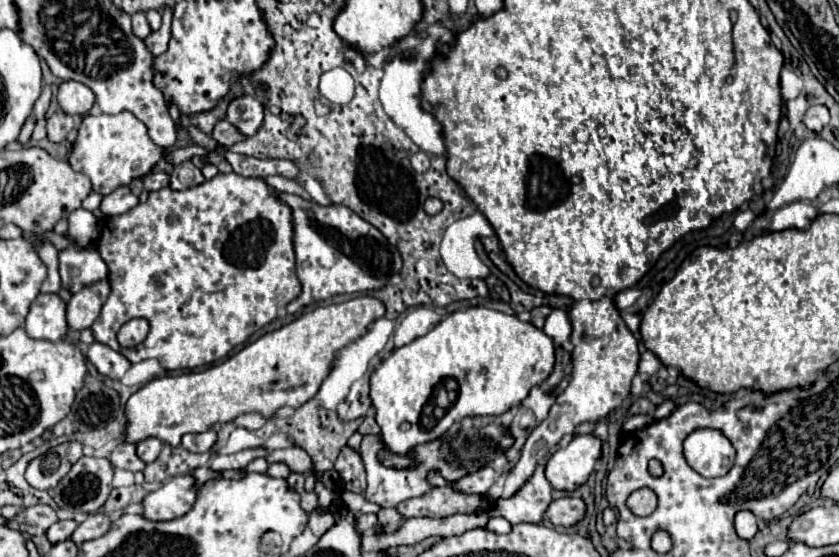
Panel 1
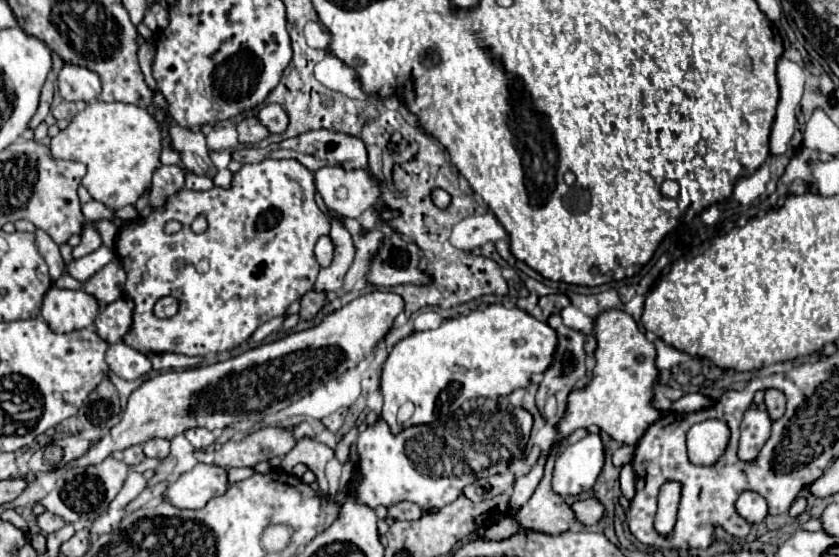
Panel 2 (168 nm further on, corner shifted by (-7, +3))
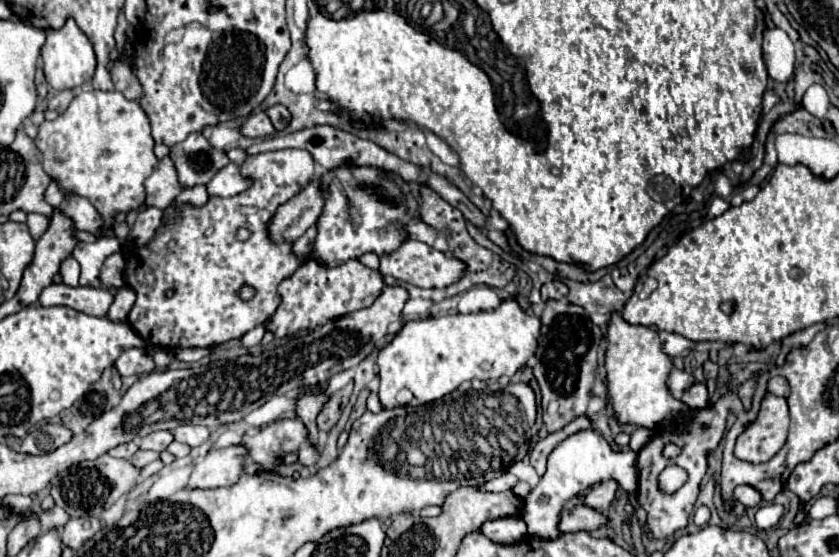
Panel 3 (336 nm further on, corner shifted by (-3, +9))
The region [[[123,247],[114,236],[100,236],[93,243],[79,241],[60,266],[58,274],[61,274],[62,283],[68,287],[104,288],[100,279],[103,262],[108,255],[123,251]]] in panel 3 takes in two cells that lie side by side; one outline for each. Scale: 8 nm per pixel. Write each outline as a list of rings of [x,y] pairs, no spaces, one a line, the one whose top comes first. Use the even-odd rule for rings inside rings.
[[[100,236],[93,243],[79,241],[71,252],[80,265],[79,286],[104,288],[100,279],[103,262],[108,255],[123,251],[123,247],[124,244],[114,236]]]
[[[72,256],[67,257],[61,264],[58,274],[61,274],[62,283],[68,287],[79,286],[80,265]]]

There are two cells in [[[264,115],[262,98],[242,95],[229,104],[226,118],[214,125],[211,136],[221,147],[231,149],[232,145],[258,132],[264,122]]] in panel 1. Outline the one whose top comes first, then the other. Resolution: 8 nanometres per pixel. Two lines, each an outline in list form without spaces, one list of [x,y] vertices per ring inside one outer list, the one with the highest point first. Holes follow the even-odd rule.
[[[242,95],[234,99],[227,109],[225,120],[229,120],[246,137],[252,137],[264,122],[264,103],[262,98]]]
[[[221,119],[214,125],[214,131],[211,132],[212,138],[225,149],[231,149],[232,145],[235,145],[243,140],[247,140],[245,134],[242,134],[236,126],[233,126],[229,120]]]

